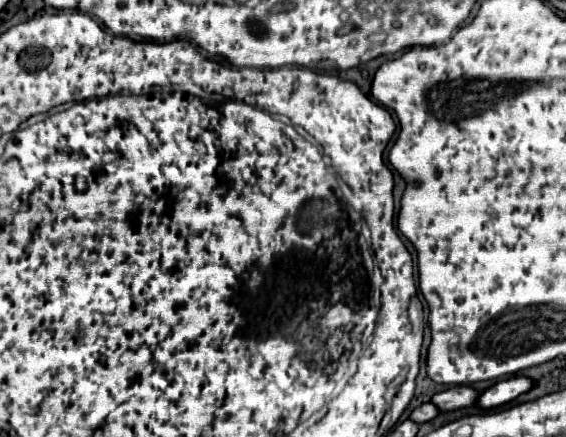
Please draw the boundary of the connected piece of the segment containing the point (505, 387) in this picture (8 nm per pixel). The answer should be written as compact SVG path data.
M515 375L511 379L499 381L493 387L485 389L479 395L477 405L481 409L493 409L493 407L499 407L503 403L509 403L509 401L517 399L521 393L527 393L531 387L533 387L533 379L529 379L525 375Z

